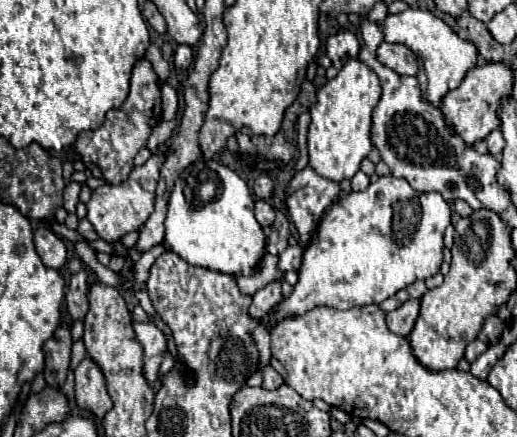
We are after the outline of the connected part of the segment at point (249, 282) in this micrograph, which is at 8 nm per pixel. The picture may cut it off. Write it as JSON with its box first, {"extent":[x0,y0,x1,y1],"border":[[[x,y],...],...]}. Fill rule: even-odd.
{"extent":[237,253,281,295],"border":[[[265,253],[265,255],[261,257],[259,267],[257,267],[249,277],[245,277],[245,275],[237,277],[237,285],[239,285],[241,293],[254,295],[255,291],[259,291],[261,287],[265,287],[267,283],[271,283],[271,281],[275,281],[275,279],[279,279],[279,277],[281,277],[281,271],[277,269],[277,257]]]}

